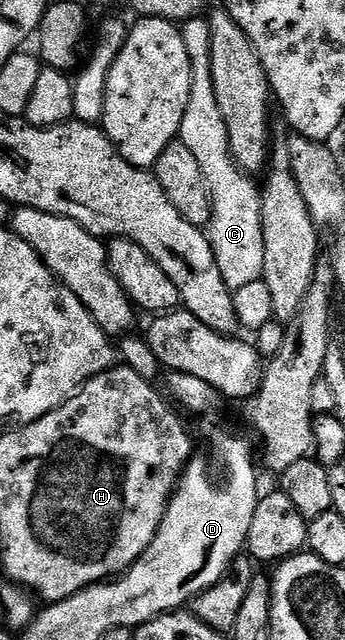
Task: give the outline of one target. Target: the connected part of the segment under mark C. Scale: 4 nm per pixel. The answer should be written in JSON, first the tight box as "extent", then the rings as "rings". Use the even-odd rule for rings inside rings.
{"extent":[178,17,262,291],"rings":[[[193,17],[191,21],[181,22],[180,28],[192,67],[192,91],[188,95],[188,111],[184,111],[184,123],[178,137],[182,145],[196,155],[196,163],[200,163],[212,207],[208,226],[210,246],[216,255],[216,267],[220,267],[220,275],[224,275],[224,283],[233,291],[262,276],[262,194],[259,186],[250,182],[253,180],[239,169],[230,154],[228,129],[224,127],[224,115],[220,115],[212,87],[209,20]]]}

